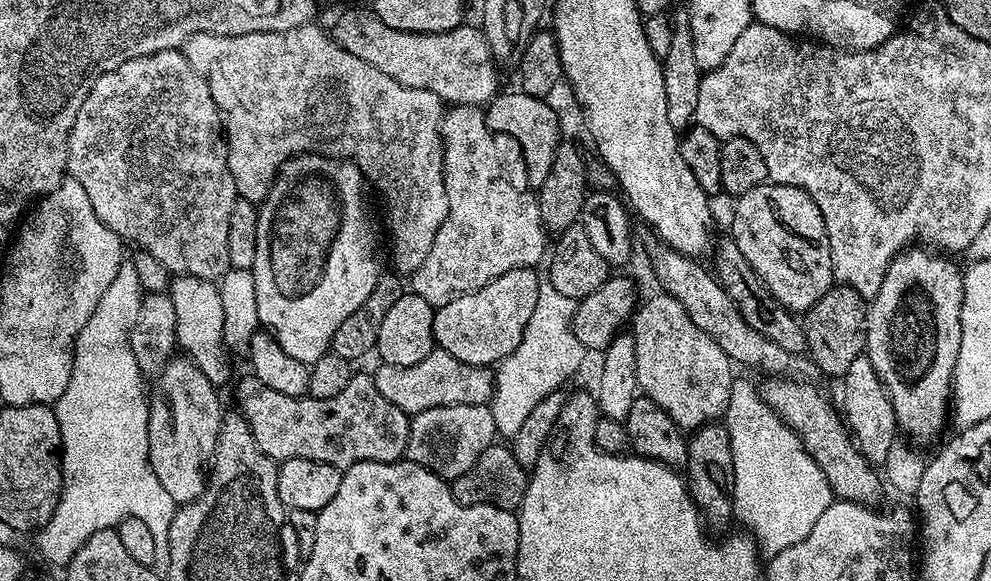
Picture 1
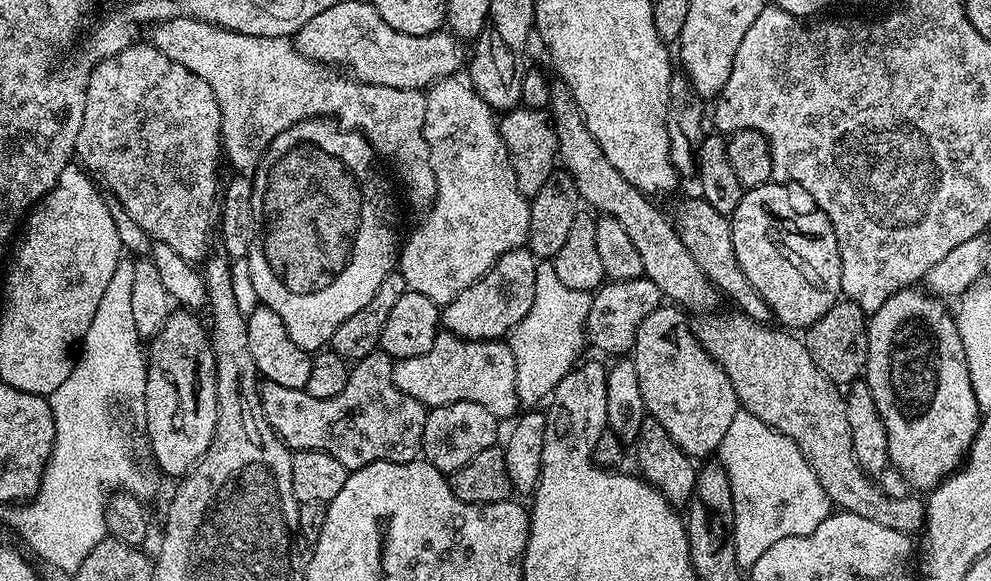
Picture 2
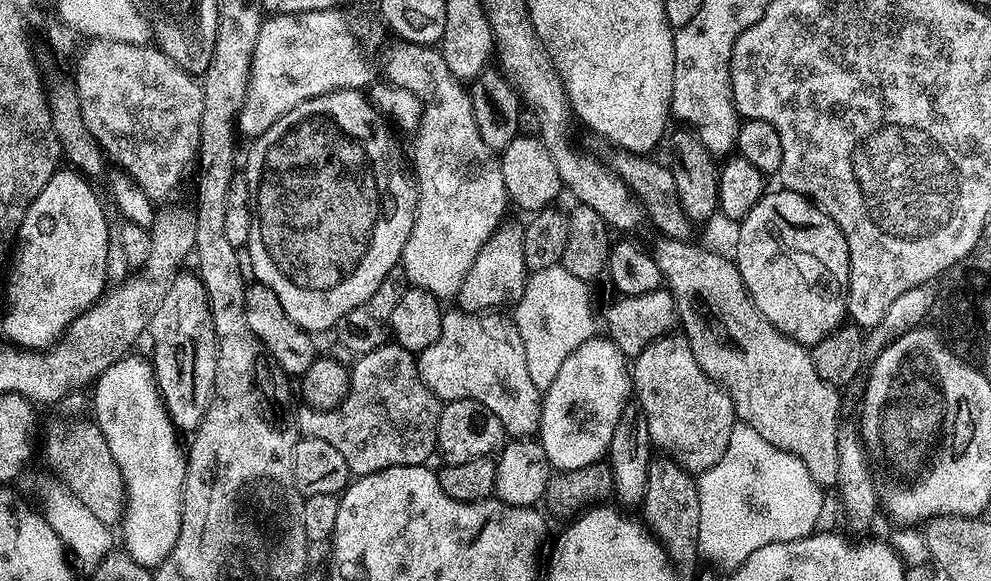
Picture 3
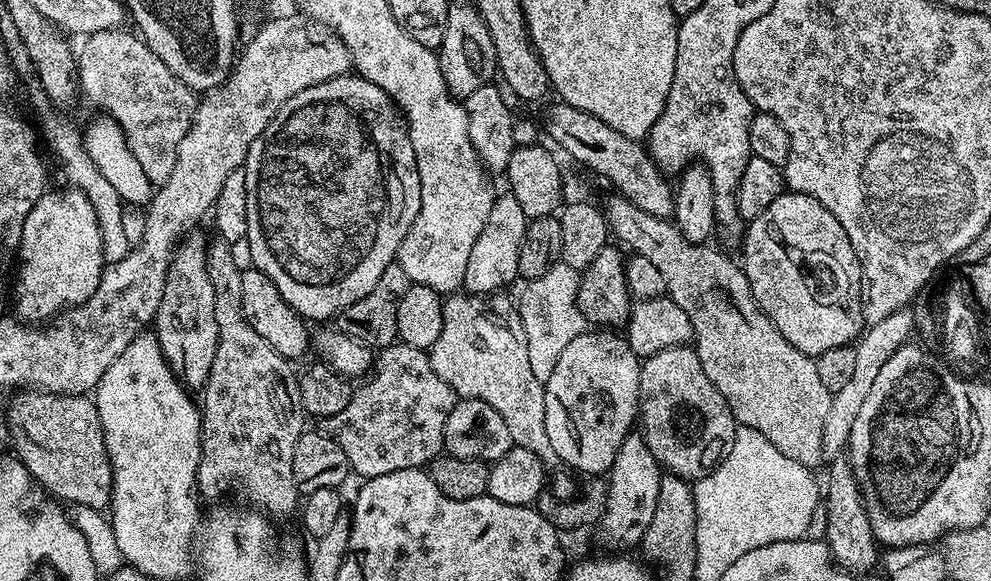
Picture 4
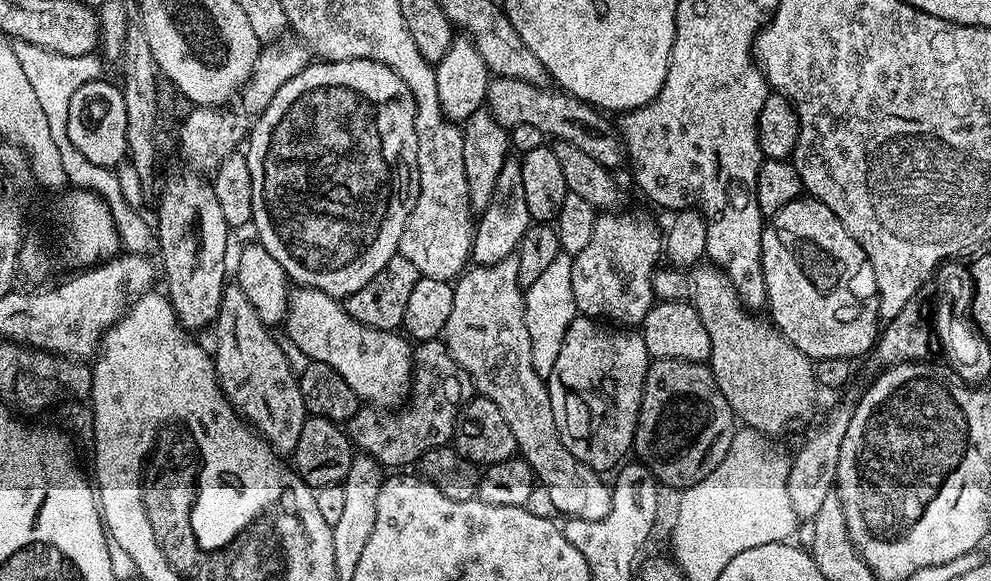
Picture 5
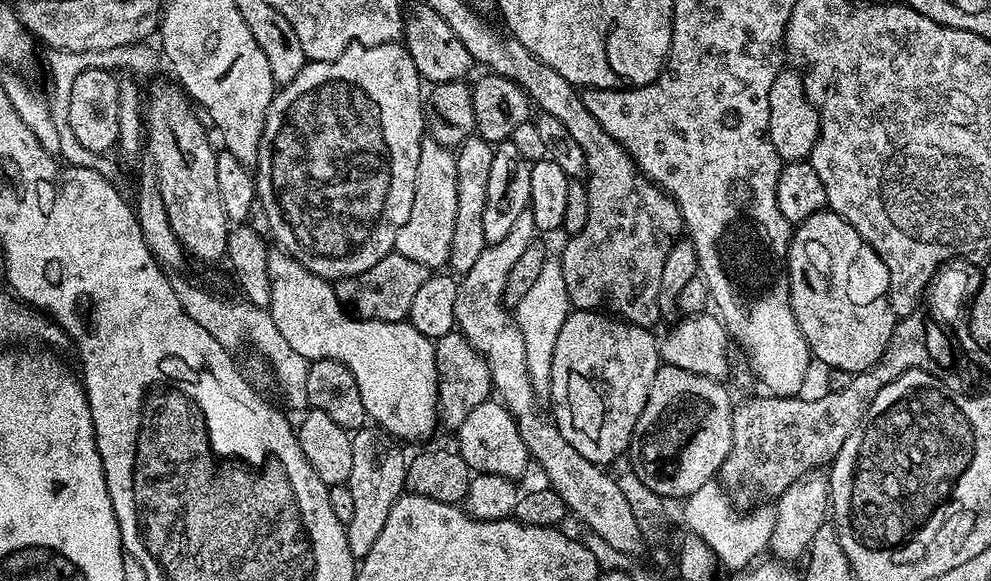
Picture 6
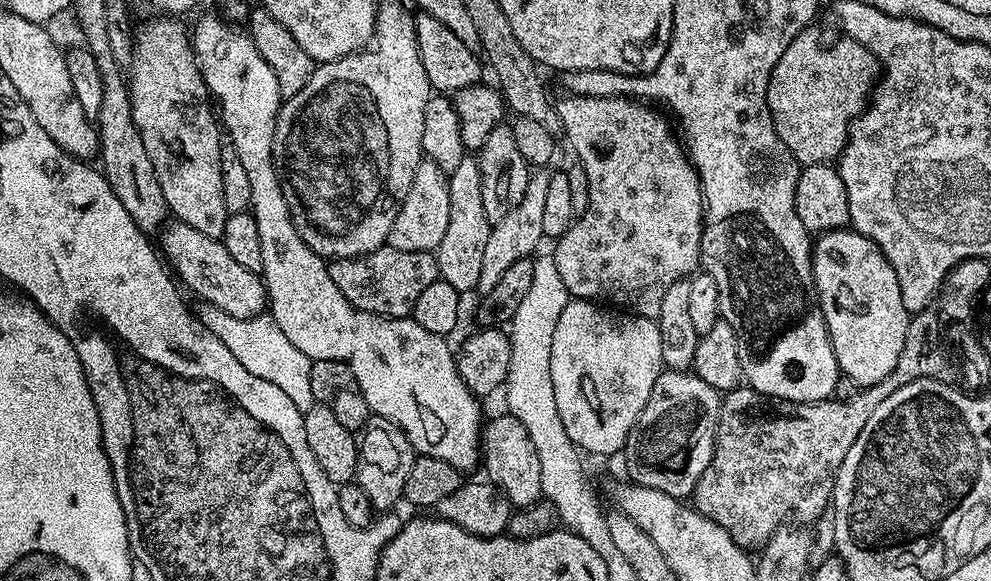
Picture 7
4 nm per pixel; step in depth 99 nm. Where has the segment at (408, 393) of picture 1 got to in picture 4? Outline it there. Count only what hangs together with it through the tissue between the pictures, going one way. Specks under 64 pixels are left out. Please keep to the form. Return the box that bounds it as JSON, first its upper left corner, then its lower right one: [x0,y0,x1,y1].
[428,291,557,469]

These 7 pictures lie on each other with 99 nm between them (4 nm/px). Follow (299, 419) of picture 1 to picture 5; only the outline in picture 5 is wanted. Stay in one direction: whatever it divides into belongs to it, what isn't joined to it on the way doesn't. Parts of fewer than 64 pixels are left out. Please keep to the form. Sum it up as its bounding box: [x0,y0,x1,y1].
[346,339,473,469]

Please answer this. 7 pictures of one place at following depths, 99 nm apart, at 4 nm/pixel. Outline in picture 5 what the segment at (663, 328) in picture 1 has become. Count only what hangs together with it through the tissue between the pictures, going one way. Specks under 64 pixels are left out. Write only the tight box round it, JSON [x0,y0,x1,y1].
[634,360,737,490]

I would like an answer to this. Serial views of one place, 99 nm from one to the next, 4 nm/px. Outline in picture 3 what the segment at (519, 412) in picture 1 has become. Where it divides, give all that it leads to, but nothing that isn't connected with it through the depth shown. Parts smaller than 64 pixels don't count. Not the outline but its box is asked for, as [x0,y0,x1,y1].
[514,263,598,394]

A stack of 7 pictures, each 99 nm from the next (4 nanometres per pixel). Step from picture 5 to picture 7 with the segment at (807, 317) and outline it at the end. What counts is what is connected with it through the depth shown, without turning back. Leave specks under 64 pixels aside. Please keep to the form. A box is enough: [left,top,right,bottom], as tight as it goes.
[812,230,910,389]

